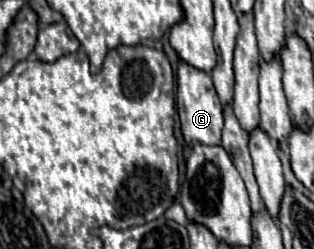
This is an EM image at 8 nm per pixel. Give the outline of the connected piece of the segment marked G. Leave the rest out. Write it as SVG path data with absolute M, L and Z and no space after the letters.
M180 62L178 72L176 72L176 82L178 82L176 84L178 86L176 110L178 110L178 116L180 116L180 130L182 130L184 142L186 144L218 146L220 136L222 136L224 118L222 118L222 106L218 104L218 96L214 92L214 84L212 84L210 76Z

